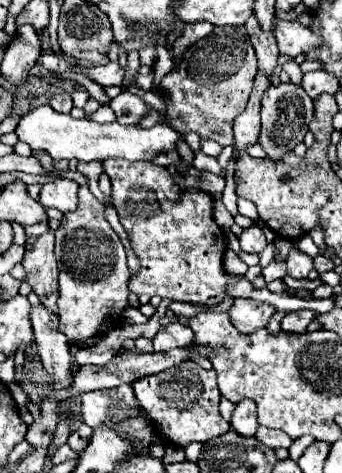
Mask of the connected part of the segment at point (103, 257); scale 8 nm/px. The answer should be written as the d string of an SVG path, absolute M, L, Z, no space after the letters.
M80 187L78 207L66 213L56 229L56 259L60 271L60 295L58 295L58 319L60 331L70 339L90 339L98 333L110 333L112 321L120 321L122 311L128 307L128 279L126 251L118 233L104 219L102 203Z

